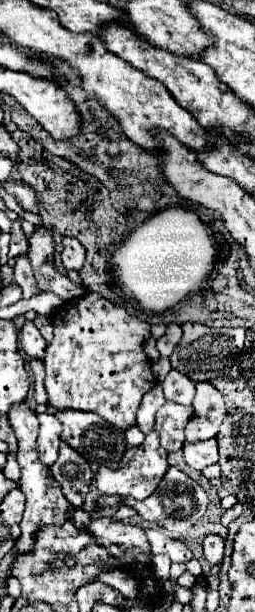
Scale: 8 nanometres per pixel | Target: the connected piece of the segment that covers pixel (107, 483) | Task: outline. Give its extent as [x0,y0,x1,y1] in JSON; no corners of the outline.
[95,430,169,500]

